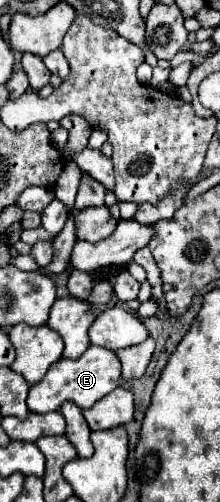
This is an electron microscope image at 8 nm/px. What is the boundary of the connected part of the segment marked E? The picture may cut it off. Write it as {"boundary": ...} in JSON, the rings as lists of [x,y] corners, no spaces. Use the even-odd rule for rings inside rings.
{"boundary":[[[89,346],[85,350],[85,354],[81,354],[77,360],[61,358],[59,362],[55,362],[47,370],[45,378],[39,384],[31,386],[29,396],[27,396],[27,406],[31,412],[47,414],[47,412],[59,410],[63,402],[71,400],[81,410],[87,410],[95,402],[99,402],[103,396],[113,392],[119,386],[119,378],[121,378],[121,364],[119,364],[117,354],[111,350],[105,350],[101,346]]]}

